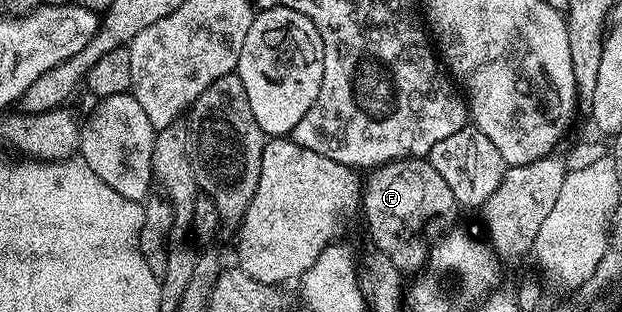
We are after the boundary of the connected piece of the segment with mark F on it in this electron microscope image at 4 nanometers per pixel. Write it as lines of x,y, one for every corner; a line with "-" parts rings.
418,157
396,159
384,166
372,168
363,179
360,210
363,215
365,211
365,227
369,230
370,237
373,238
372,246
376,250
382,251
397,267
408,269
409,266
413,266
413,269
417,269
424,264
427,258
425,235
431,234
432,231
440,232
441,223
456,224
453,222
457,219
459,205
455,201
455,193
451,193
447,181
443,181
443,177
439,177
435,165
431,165
428,158

